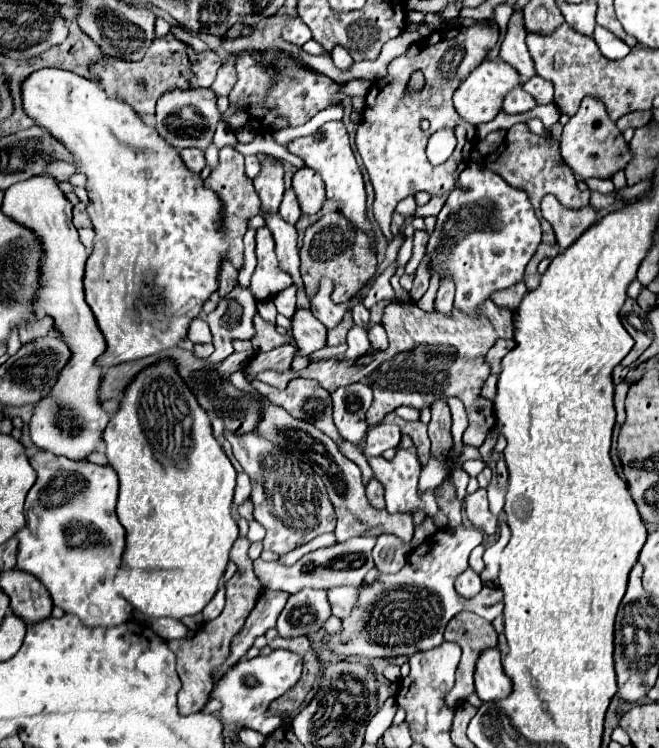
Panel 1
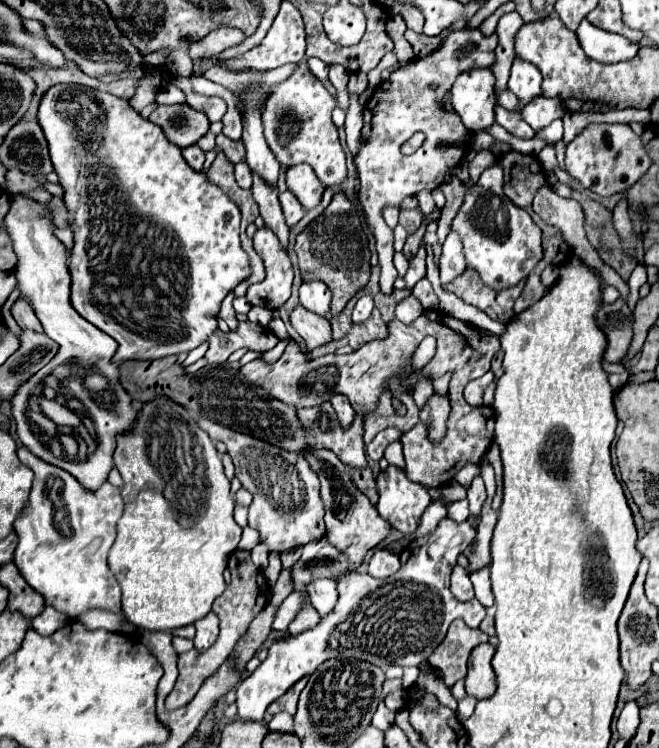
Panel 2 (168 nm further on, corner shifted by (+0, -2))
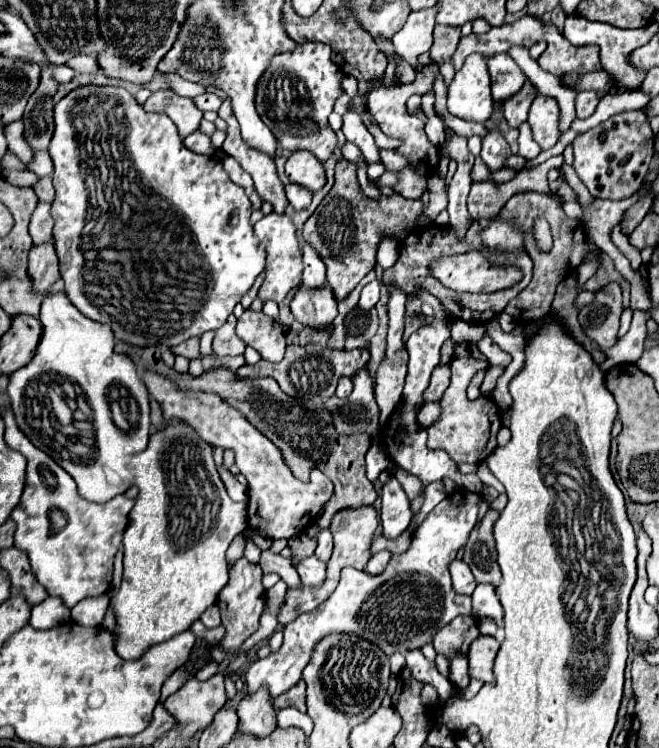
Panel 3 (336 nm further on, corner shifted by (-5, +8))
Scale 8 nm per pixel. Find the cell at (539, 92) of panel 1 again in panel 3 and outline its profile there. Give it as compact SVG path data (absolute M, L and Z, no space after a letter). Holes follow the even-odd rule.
M536 96L532 102L528 122L534 132L534 140L542 150L552 148L558 142L558 102L550 96Z

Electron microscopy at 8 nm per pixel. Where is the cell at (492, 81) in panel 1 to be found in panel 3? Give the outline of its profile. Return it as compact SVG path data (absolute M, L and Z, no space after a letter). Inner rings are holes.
M472 54L448 88L448 110L464 120L486 122L494 112L486 58Z

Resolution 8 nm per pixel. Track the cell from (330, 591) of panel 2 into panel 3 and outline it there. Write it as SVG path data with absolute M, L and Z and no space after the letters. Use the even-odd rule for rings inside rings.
M314 556L298 562L296 570L302 578L302 584L306 584L306 586L320 586L326 580L326 564L316 560Z

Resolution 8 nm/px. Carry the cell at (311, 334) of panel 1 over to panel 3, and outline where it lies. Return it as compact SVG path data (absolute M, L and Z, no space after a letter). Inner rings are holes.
M328 286L308 290L300 288L290 302L292 314L308 328L326 328L336 318L336 298Z

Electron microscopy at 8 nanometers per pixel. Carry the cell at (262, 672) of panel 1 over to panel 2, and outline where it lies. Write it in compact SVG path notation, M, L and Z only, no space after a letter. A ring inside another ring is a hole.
M443 518L435 532L415 538L403 550L401 568L387 580L377 580L359 572L351 572L347 578L339 580L339 600L331 614L321 616L317 626L297 636L285 636L273 642L265 662L239 682L235 702L239 718L263 722L267 706L283 696L297 680L315 672L327 658L353 656L357 660L373 662L379 668L391 664L419 666L421 662L427 662L431 652L441 644L455 618L463 618L467 626L477 628L485 618L487 608L477 600L459 602L449 590L449 574L457 564L457 556L473 542L473 538L475 528L467 520L453 522L451 518Z

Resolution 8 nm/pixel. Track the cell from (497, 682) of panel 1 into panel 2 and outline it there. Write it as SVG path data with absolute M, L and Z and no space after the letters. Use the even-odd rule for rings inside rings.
M479 644L473 648L469 656L469 672L465 676L465 690L469 696L475 696L477 700L483 700L495 694L497 682L495 682L495 672L491 668L493 652L495 648L491 644Z

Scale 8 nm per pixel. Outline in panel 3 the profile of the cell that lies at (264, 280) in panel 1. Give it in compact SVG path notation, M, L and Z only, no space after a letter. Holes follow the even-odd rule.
M276 212L264 216L260 222L256 222L254 234L266 248L264 282L262 282L260 290L258 290L260 300L282 302L286 298L286 294L296 284L300 284L300 280L302 280L302 252L300 252L300 246L298 246L298 240L296 240L294 232L296 230L294 230L294 224L290 222L290 218L282 216L282 214L276 214Z

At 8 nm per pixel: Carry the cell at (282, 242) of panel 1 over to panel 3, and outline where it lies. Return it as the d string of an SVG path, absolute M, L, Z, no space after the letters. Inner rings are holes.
M230 100L222 102L218 114L220 114L220 118L224 118L228 122L228 130L226 130L228 136L226 136L222 150L226 150L232 158L236 158L238 164L254 178L254 188L260 194L260 198L264 202L270 202L274 206L274 212L286 214L288 198L286 198L284 184L278 178L274 160L244 144L244 140L240 136L240 124L238 124L236 116L232 114Z

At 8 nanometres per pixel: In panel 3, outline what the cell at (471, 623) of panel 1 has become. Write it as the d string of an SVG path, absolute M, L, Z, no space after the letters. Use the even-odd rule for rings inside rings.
M456 616L450 624L446 624L432 640L438 654L448 660L456 656L466 656L472 640L480 636L478 620L474 616Z

